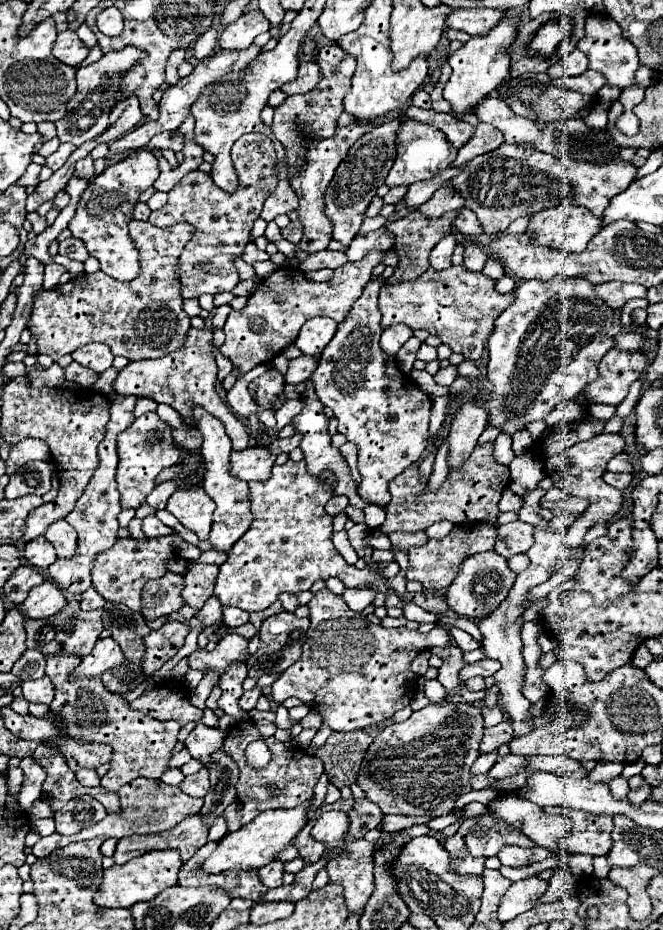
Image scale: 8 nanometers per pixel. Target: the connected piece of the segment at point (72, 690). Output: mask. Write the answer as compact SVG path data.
M71 653L49 655L45 673L51 677L55 685L55 699L49 705L51 711L59 713L65 719L67 735L79 741L97 741L113 747L111 771L101 779L105 789L117 791L119 787L131 783L137 777L159 779L167 769L167 761L171 759L171 749L177 743L177 733L181 725L177 721L157 721L141 711L129 707L123 697L117 693L109 693L101 681L101 677L77 679L73 677L75 667L81 663L81 657L73 657Z

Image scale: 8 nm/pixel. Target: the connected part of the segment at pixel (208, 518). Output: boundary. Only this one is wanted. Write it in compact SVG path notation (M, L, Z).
M193 487L189 491L183 491L181 525L193 531L199 539L207 539L213 523L213 511L215 511L215 505L205 495L203 487Z

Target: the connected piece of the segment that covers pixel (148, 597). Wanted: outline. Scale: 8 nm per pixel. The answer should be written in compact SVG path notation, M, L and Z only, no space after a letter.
M167 573L161 579L153 579L143 587L143 617L147 621L169 615L181 609L185 603L181 601L183 577L177 573Z

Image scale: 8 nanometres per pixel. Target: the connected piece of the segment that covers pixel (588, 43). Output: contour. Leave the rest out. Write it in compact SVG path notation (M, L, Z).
M589 13L585 19L585 37L577 43L577 47L587 55L589 69L595 69L607 77L609 85L617 85L621 89L633 85L635 71L639 69L639 57L635 45L621 35L621 27L611 19L603 17L605 13Z

